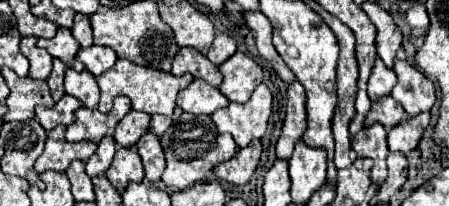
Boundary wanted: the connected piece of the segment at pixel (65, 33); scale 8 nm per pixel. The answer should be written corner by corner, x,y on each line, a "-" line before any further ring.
59,27
59,29
57,29
57,35
55,35
53,39
39,39
37,45
43,47
43,49
47,49
53,57
61,59
67,67
71,67
71,69
75,69
75,71
83,71
83,69
85,69
83,63
77,61
77,57
75,57
81,47
79,47
79,43
73,39
73,35
71,35
69,29

